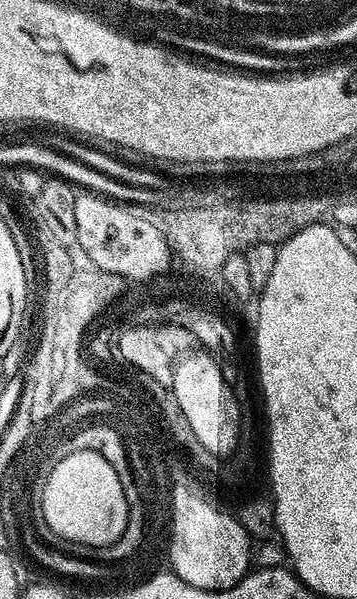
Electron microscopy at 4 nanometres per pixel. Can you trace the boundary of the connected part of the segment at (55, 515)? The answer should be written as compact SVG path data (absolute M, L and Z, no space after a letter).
M91 450L60 457L43 487L42 510L47 526L51 526L59 538L92 548L116 543L129 518L127 498L123 494L119 474L115 474L107 458Z

